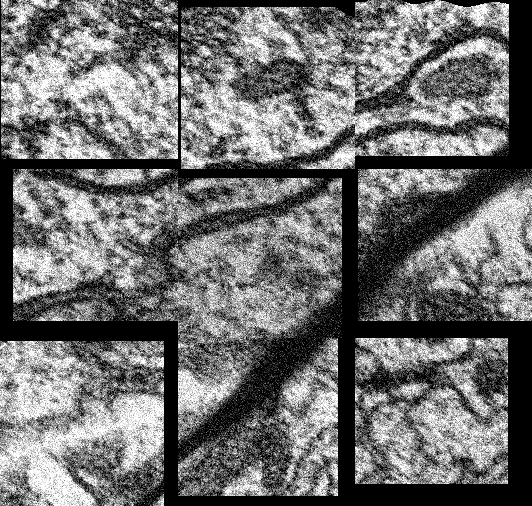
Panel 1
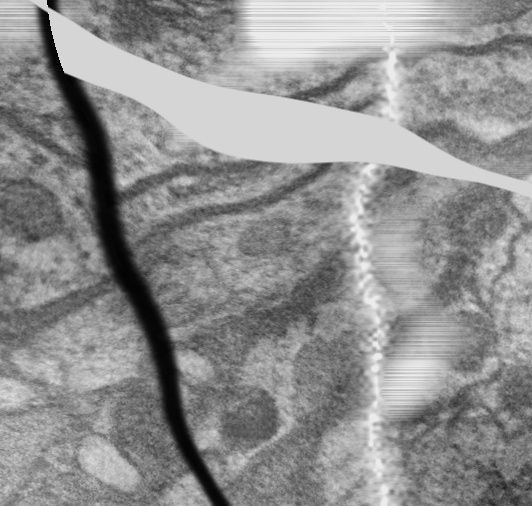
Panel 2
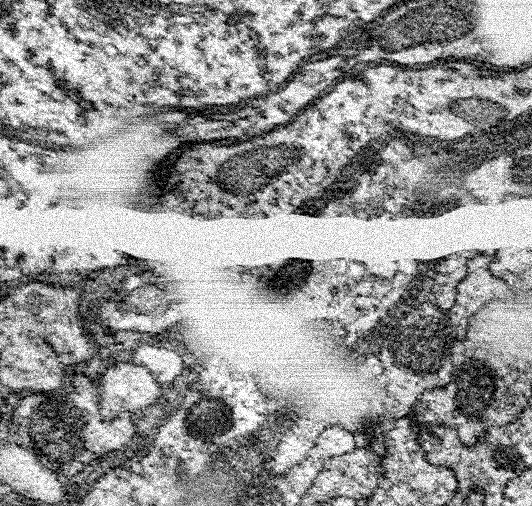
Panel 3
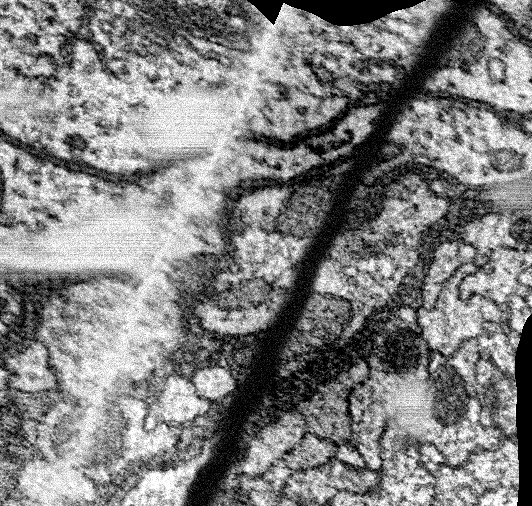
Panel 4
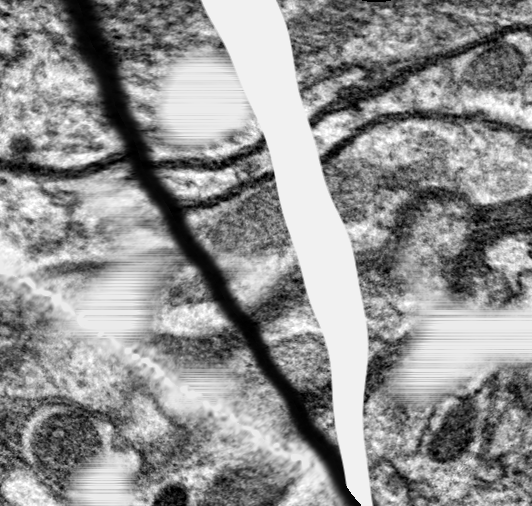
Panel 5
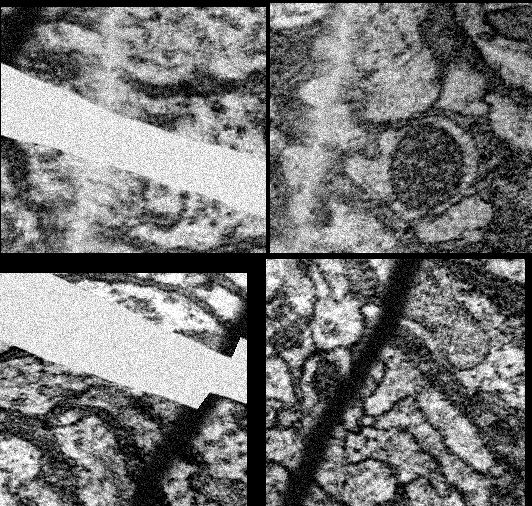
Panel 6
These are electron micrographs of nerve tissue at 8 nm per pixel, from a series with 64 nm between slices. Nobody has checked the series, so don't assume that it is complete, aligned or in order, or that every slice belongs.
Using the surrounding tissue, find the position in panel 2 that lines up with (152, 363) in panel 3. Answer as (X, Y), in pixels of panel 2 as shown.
(187, 371)

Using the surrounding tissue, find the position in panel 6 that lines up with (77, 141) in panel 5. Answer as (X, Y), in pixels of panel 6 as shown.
(151, 56)

